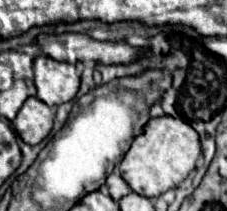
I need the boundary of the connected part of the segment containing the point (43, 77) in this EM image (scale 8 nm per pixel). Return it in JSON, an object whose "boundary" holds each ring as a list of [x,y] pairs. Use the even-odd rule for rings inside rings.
{"boundary":[[[35,57],[35,85],[37,99],[47,103],[49,107],[71,101],[79,91],[79,73],[75,65],[53,61],[49,57]]]}

